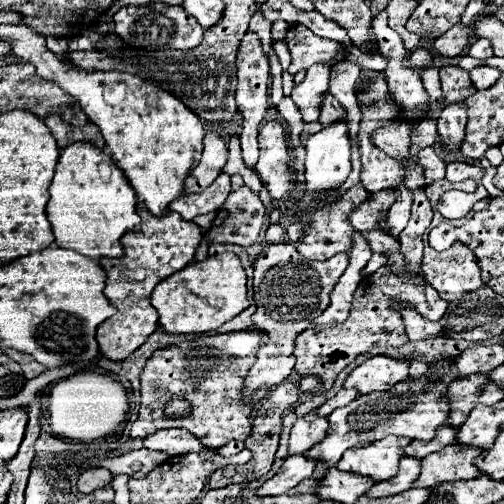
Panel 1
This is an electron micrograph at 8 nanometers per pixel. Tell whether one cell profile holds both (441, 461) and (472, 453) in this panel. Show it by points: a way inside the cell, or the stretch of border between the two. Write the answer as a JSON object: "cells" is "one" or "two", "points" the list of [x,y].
{"cells":"one","points":[[456,458]]}

